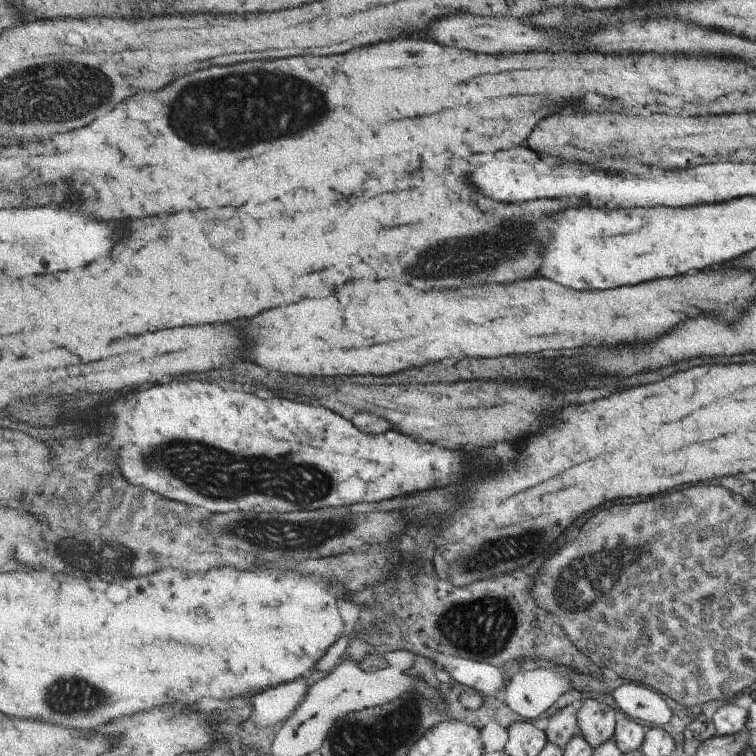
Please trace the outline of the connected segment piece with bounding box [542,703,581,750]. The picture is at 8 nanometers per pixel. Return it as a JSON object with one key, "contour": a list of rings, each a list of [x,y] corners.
{"contour":[[[579,704],[568,705],[542,724],[549,742],[562,746],[564,750],[568,748],[568,744],[581,732],[579,709]]]}

